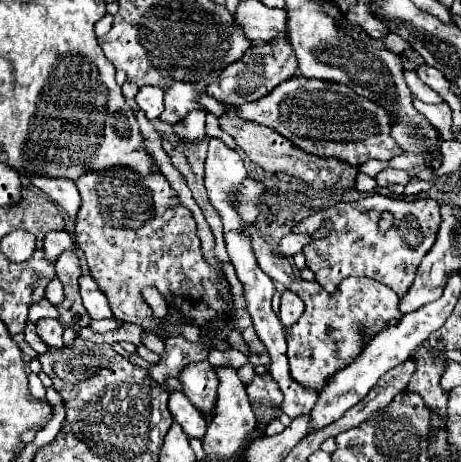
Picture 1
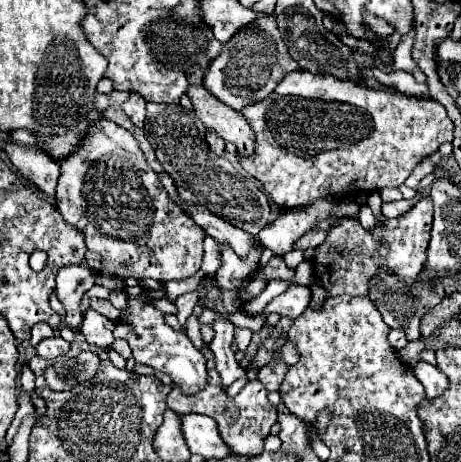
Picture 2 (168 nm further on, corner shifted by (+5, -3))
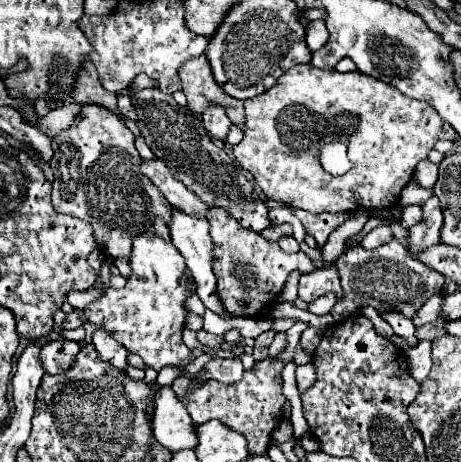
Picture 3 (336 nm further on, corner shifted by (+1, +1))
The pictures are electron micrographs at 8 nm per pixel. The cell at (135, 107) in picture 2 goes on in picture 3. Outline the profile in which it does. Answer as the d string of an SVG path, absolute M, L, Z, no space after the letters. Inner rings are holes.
M124 93L118 95L118 109L120 109L120 113L122 113L124 117L136 121L136 117L138 117L138 115L136 115L136 107L132 105L132 99L130 99L128 95L124 95Z

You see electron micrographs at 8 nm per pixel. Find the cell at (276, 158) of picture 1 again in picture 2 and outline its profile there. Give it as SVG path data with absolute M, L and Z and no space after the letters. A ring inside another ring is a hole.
M192 85L186 93L194 105L196 117L208 127L214 129L222 139L236 143L238 153L250 155L254 151L254 133L244 121L244 115L236 109L228 109L228 105L220 105L204 85Z

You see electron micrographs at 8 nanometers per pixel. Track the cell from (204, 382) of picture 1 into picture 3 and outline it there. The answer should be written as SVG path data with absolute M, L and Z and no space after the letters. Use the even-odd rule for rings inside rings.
M156 219L152 229L146 233L138 235L136 241L132 241L132 277L128 279L124 289L106 289L100 299L92 301L84 309L84 317L94 323L96 327L108 329L120 343L126 345L130 353L136 353L142 357L142 361L156 371L160 371L166 365L180 365L186 359L192 359L192 351L184 345L182 341L182 331L184 331L184 299L190 289L194 289L194 283L188 283L186 277L186 263L180 251L172 245L170 241L170 231L164 221Z

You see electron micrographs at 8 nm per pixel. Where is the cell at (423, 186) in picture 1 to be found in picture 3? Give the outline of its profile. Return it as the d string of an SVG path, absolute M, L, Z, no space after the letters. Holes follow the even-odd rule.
M422 161L422 163L418 163L414 177L418 179L418 183L420 183L422 187L432 189L434 183L438 181L438 165L434 165L434 163L430 163L430 161Z

